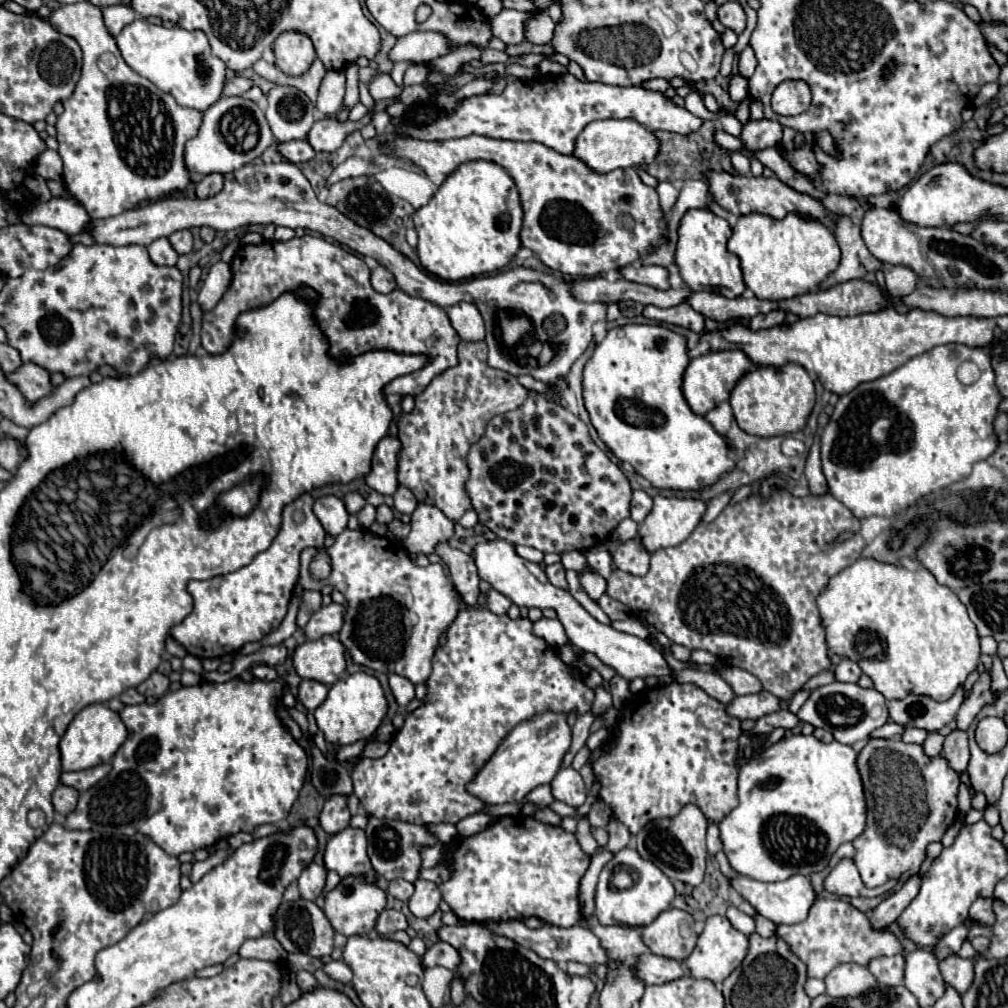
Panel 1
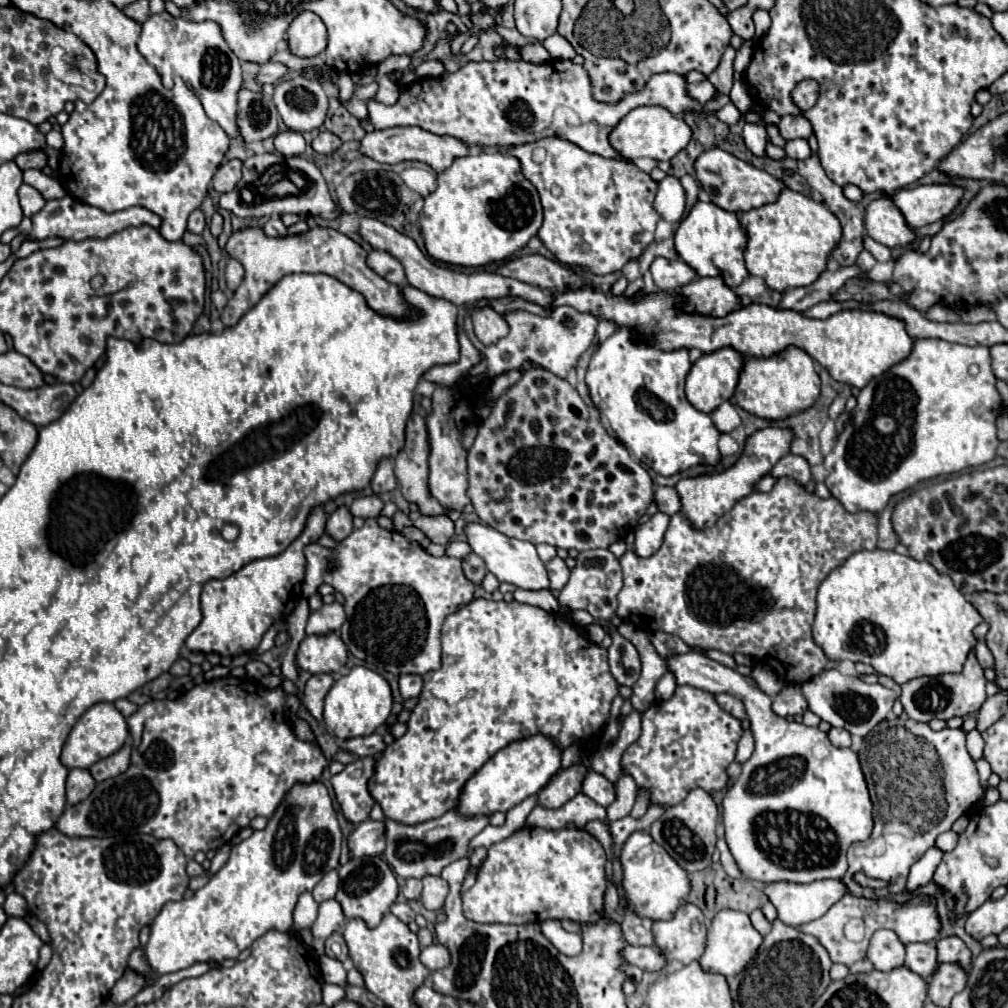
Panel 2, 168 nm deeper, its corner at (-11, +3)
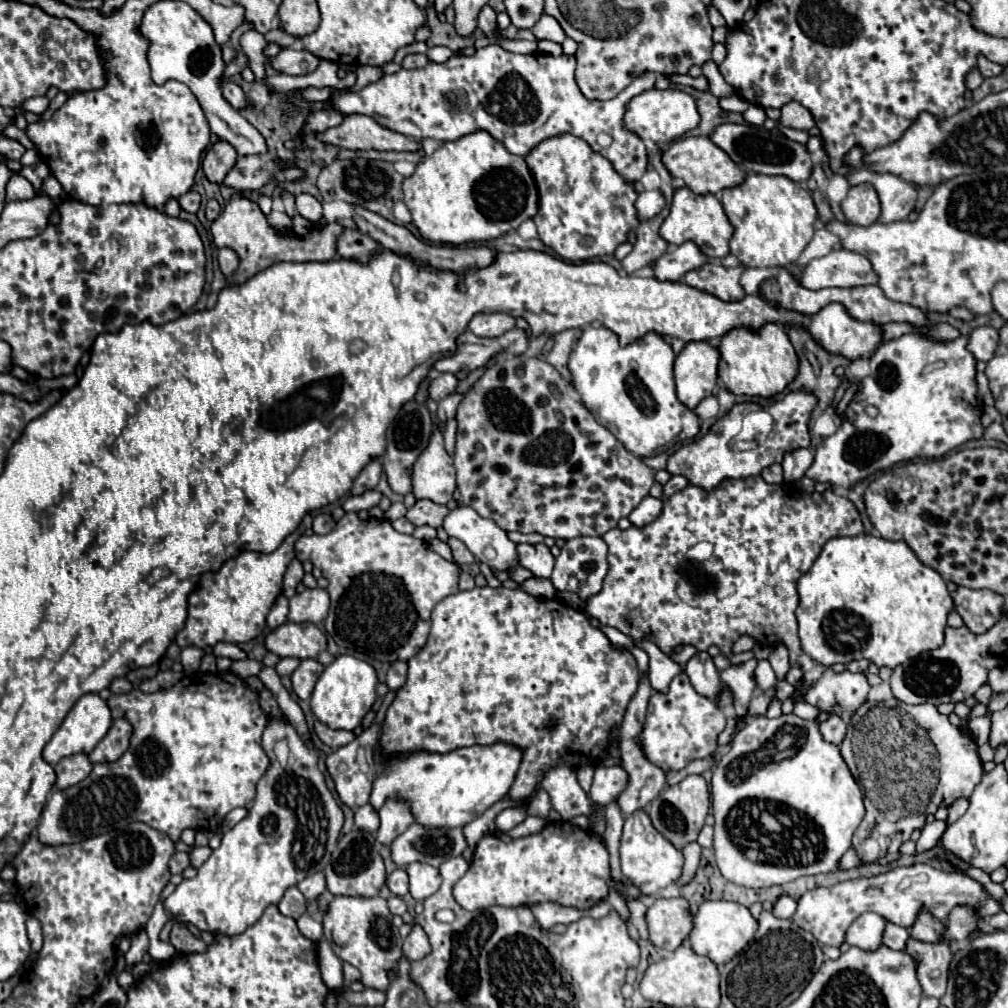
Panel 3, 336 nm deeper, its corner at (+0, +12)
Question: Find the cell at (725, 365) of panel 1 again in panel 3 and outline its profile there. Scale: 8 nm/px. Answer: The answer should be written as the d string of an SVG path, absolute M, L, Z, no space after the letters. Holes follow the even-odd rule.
M691 341L675 357L675 389L679 401L695 409L717 387L719 351L705 341Z

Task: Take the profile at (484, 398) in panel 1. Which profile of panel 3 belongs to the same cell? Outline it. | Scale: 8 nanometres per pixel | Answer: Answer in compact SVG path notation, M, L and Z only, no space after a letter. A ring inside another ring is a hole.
M435 429L427 449L419 455L411 471L413 495L417 499L429 499L433 503L449 503L455 491L455 467L453 457L443 447L443 435Z

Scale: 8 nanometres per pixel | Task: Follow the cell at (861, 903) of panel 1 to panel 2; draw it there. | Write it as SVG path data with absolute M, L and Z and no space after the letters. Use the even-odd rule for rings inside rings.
M894 718L894 720L882 722L882 726L876 726L864 738L864 746L858 754L860 754L860 764L862 764L862 770L868 782L870 798L874 804L874 830L866 842L860 842L860 844L856 842L848 848L848 870L842 882L846 886L846 892L852 896L880 900L880 898L886 898L890 894L904 890L910 864L918 860L928 848L934 846L934 840L938 834L950 830L952 824L980 800L982 786L978 780L976 764L972 762L966 750L966 734L962 730L944 728L940 732L934 732L928 724L914 722L910 718L906 720ZM854 872L864 872L870 878L888 880L894 884L882 890L862 888L852 880Z

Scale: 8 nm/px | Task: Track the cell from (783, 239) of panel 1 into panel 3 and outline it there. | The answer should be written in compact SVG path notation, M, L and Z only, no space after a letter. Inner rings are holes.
M749 173L743 183L721 191L721 205L735 233L729 241L731 253L745 267L783 267L793 263L813 239L817 209L811 191L783 175Z

